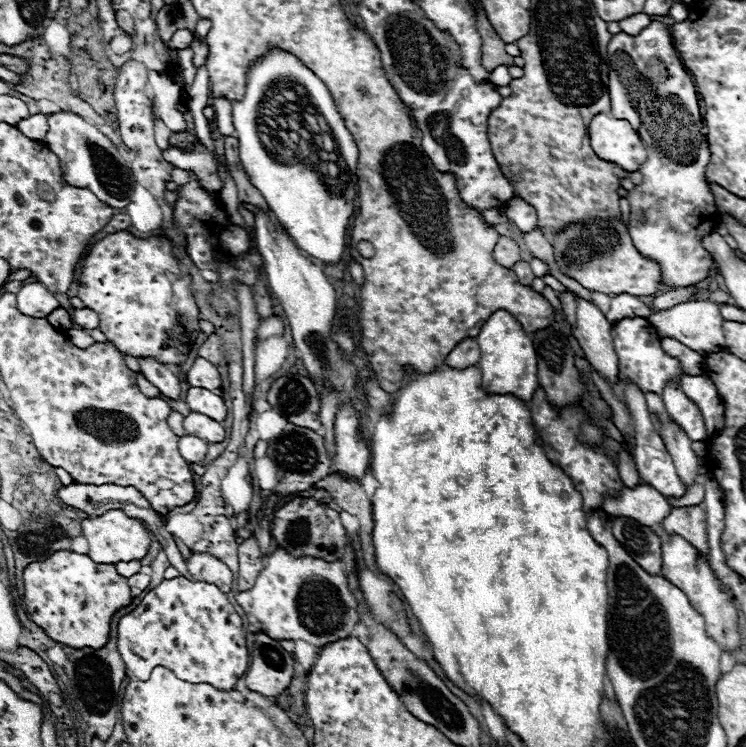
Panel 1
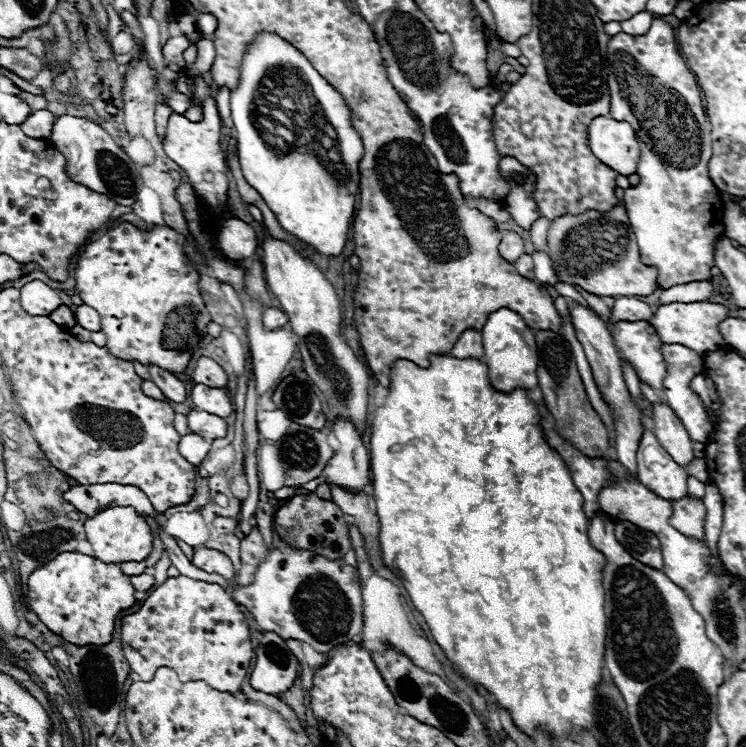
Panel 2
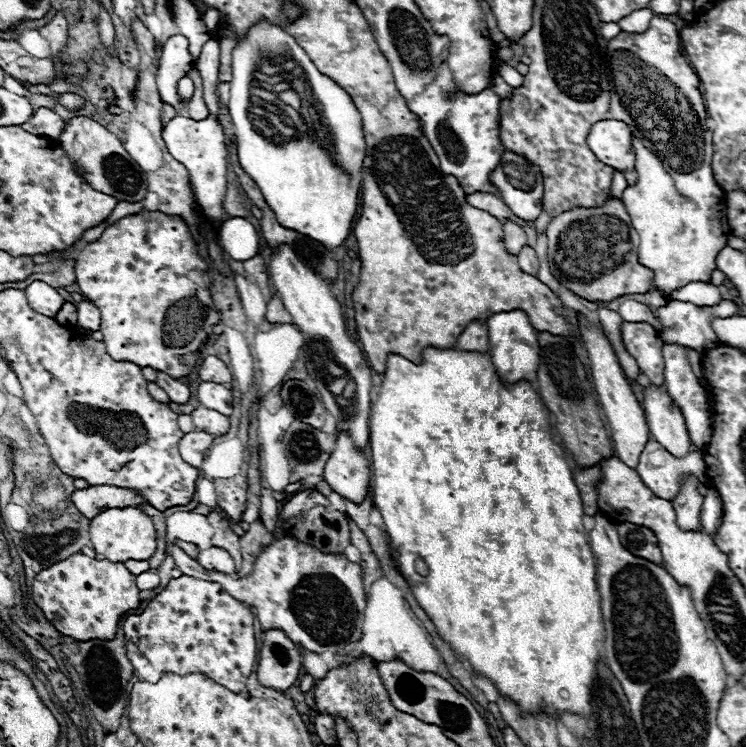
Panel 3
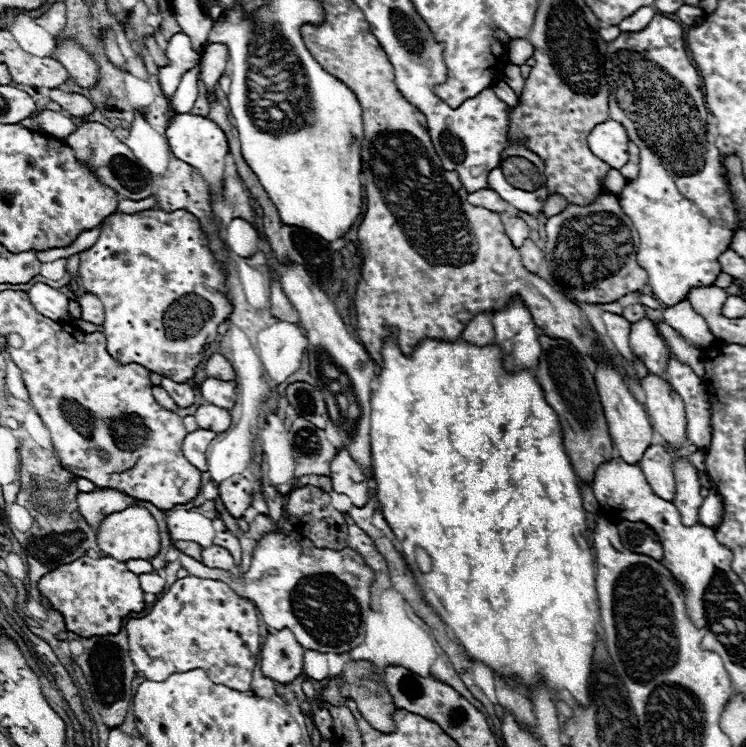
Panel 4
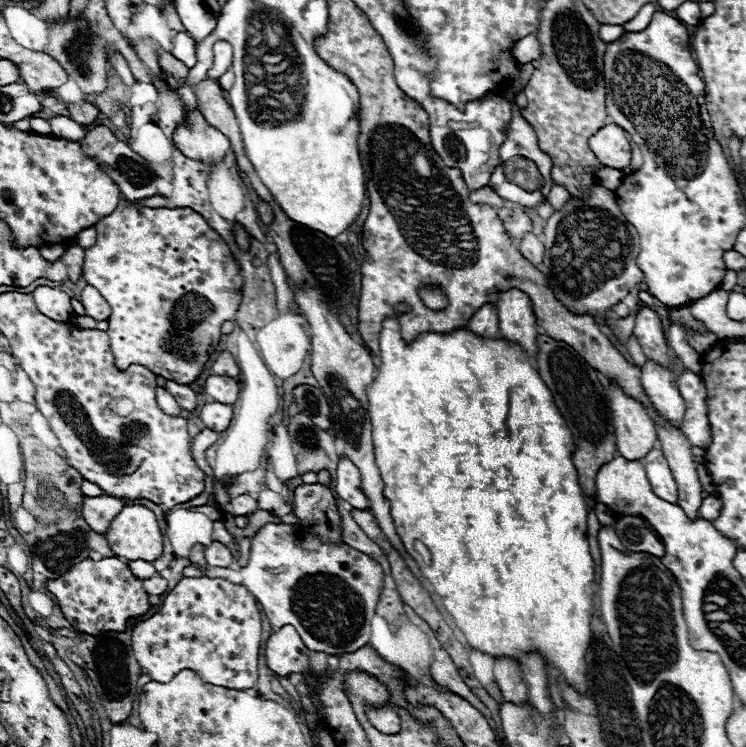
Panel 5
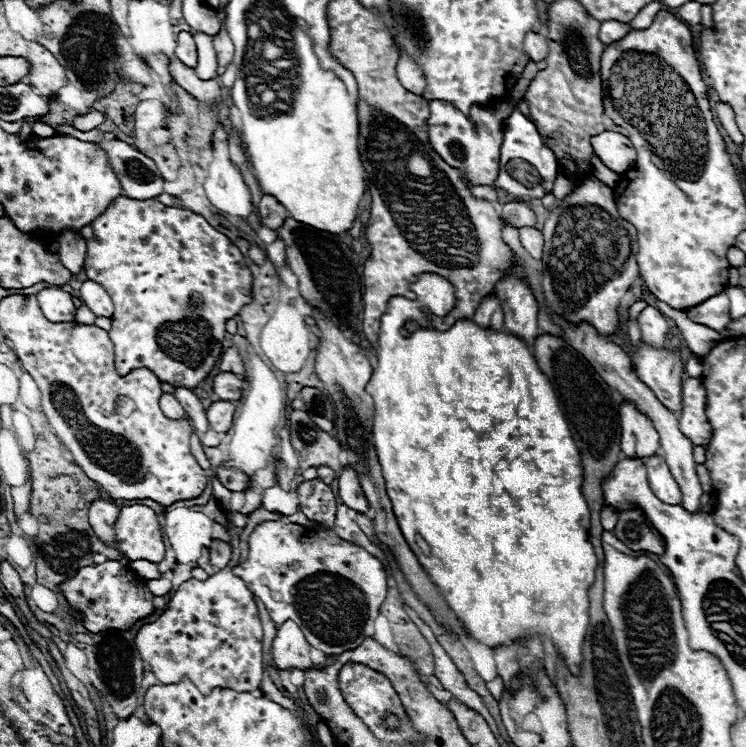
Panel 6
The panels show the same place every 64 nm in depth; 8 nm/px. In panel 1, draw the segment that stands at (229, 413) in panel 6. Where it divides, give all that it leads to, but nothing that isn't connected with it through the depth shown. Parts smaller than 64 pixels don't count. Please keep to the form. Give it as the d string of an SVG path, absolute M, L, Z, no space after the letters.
M196 412L184 416L184 430L186 434L200 436L200 440L208 440L208 442L222 442L226 438L226 432L220 422Z

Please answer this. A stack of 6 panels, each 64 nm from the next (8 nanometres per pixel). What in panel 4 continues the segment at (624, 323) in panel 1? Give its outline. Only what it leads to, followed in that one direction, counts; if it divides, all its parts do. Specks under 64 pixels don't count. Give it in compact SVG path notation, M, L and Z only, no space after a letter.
M644 318L634 322L630 328L628 344L634 356L642 360L642 364L648 368L650 374L664 376L668 364L668 348L652 320Z

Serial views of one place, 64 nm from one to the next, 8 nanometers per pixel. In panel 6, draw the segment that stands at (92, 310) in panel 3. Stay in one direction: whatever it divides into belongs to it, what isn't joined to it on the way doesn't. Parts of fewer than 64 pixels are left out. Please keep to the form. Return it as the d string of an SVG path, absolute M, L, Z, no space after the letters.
M86 280L80 288L80 300L84 302L84 306L88 306L94 316L104 316L104 318L110 318L112 312L114 312L114 304L110 300L110 296L106 294L106 290L92 282L92 280Z

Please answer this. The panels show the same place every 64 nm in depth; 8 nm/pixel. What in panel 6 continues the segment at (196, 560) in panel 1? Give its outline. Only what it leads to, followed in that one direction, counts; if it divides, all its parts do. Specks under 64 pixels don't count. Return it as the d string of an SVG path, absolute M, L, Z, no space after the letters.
M214 540L210 546L210 564L216 568L226 568L232 556L232 548L230 544L222 542L222 540Z

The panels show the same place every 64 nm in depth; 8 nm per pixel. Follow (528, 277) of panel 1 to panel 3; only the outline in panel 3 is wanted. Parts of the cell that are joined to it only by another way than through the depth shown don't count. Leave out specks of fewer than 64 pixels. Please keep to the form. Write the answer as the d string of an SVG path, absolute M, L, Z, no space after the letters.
M524 246L518 254L518 264L520 264L522 272L528 272L530 276L536 276L538 274L538 258L536 258L534 248Z

